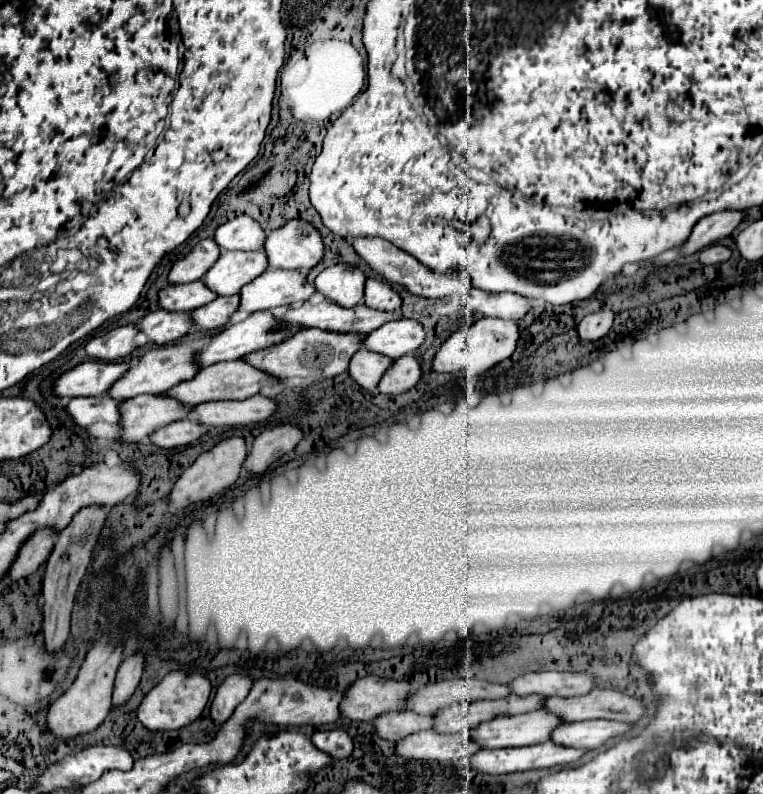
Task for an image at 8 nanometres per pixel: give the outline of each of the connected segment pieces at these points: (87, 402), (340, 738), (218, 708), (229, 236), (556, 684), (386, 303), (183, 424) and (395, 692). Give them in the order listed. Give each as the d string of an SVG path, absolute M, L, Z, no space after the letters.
M108 396L100 398L72 398L66 404L66 414L74 420L76 426L88 426L94 422L110 422L116 424L120 420L118 400Z
M344 730L314 732L310 740L320 752L326 752L332 758L346 758L352 752L352 738Z
M232 674L228 676L216 690L216 696L210 704L210 718L216 724L222 724L228 720L234 712L234 708L248 696L252 688L252 680L242 676L242 674Z
M236 216L220 224L214 232L214 242L226 250L260 250L264 238L264 230L250 216Z
M530 672L514 678L506 686L518 696L578 696L592 690L592 678L572 672Z
M370 278L366 280L366 288L364 288L364 304L368 308L374 310L382 310L382 312L396 312L400 310L400 296L380 278Z
M190 418L176 420L174 424L166 424L166 426L158 428L158 432L152 432L150 442L158 448L176 448L176 446L186 446L186 444L198 440L204 432L208 432L208 428Z
M380 676L358 678L344 690L342 718L370 722L382 712L406 710L404 702L408 694L408 682L396 682Z

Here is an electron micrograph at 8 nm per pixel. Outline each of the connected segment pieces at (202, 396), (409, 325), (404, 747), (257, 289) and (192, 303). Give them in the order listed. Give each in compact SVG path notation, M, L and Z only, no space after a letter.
M234 360L234 362L218 362L212 364L208 368L200 368L198 374L192 380L184 380L182 384L176 384L170 392L164 392L162 396L174 396L176 400L182 400L182 404L202 404L208 400L242 400L242 398L250 398L254 394L258 394L260 386L264 384L278 384L278 380L270 378L266 372L252 368L250 364L242 362L242 360Z
M398 318L382 324L364 340L364 348L384 356L404 356L414 352L424 342L424 328L416 320Z
M426 730L414 732L414 736L406 736L406 740L398 740L394 748L398 748L398 756L406 756L406 760L432 762L432 760L452 760L472 756L478 750L478 744L472 740L468 732L450 736Z
M266 270L240 290L238 310L256 312L276 306L302 304L314 294L314 286L298 270Z
M200 280L190 284L170 284L158 292L158 308L170 312L188 312L212 302L216 294Z

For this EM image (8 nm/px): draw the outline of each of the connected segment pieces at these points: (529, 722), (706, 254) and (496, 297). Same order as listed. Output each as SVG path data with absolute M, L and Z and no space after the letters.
M534 710L518 716L498 716L486 724L478 724L472 730L480 748L506 748L506 746L530 746L546 742L550 730L560 726L558 718L544 710Z
M712 244L708 248L704 248L700 252L700 264L720 264L720 262L726 262L730 258L730 248L722 246L722 244Z
M472 288L472 310L480 312L482 316L520 320L530 310L530 302L512 292L488 294L484 290Z

